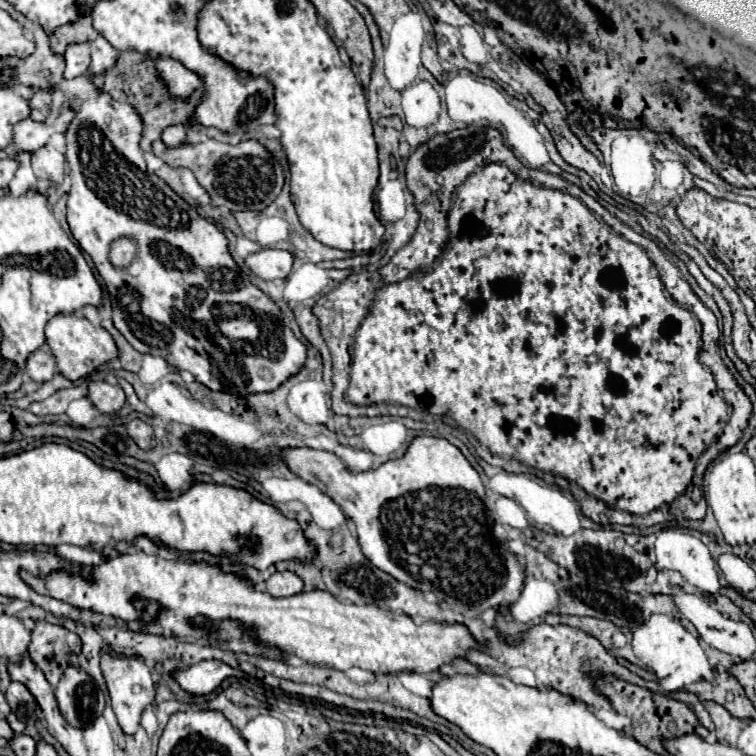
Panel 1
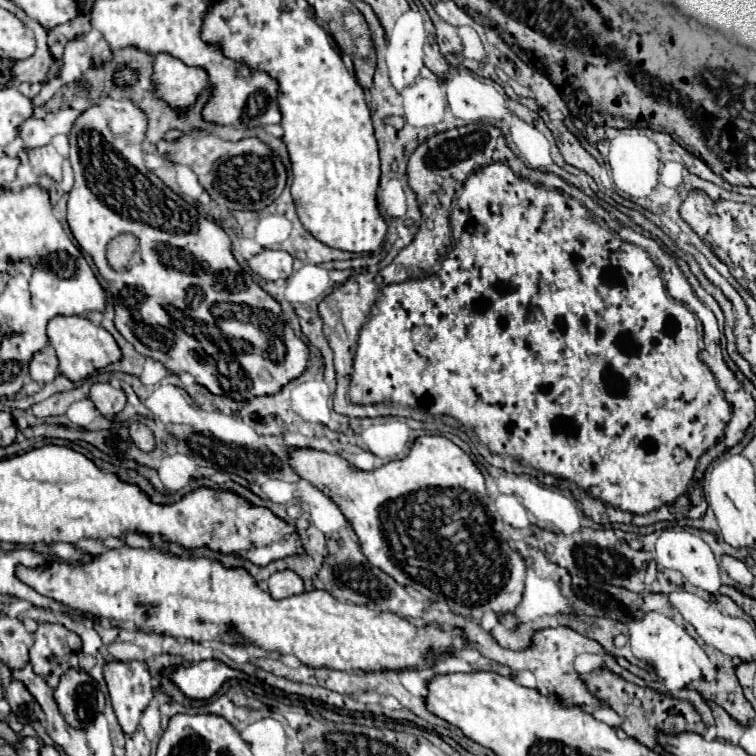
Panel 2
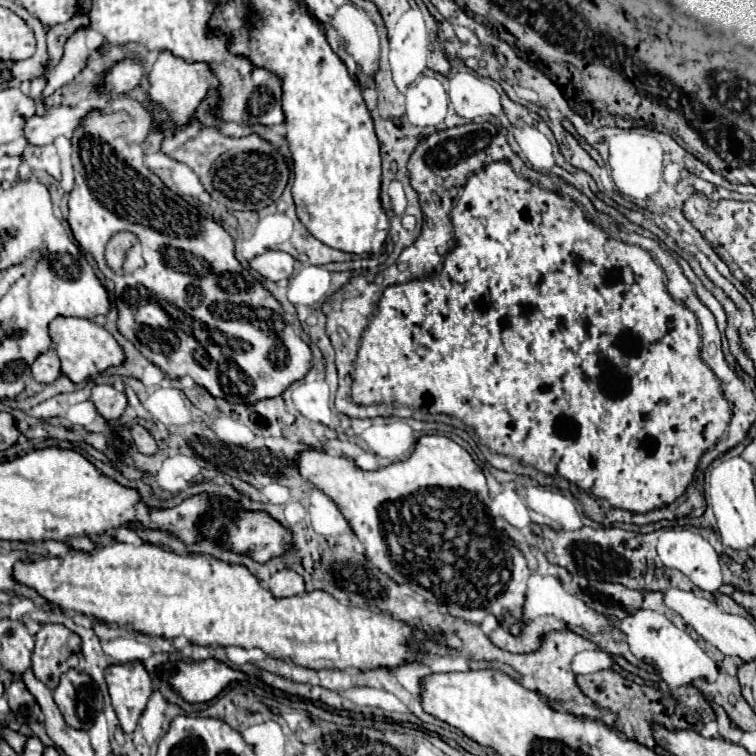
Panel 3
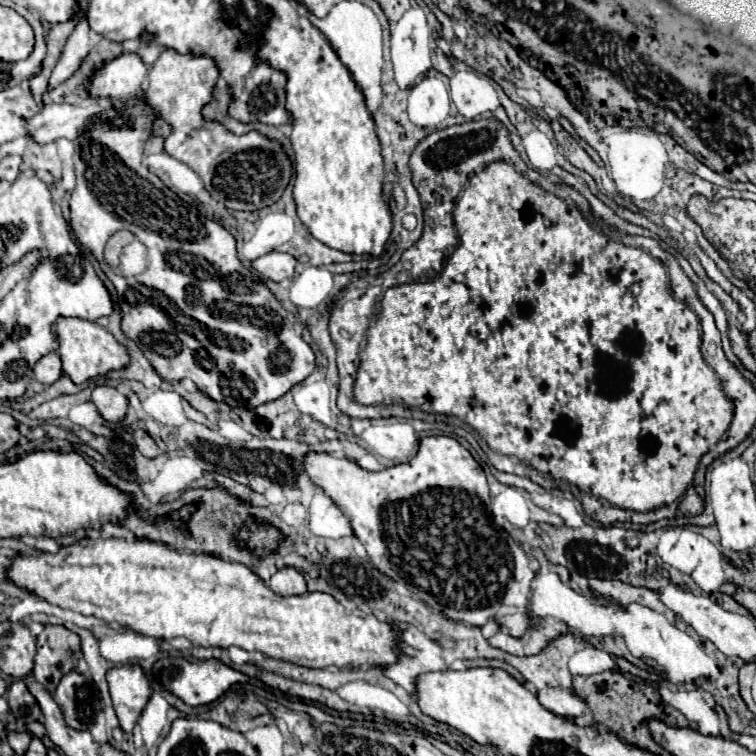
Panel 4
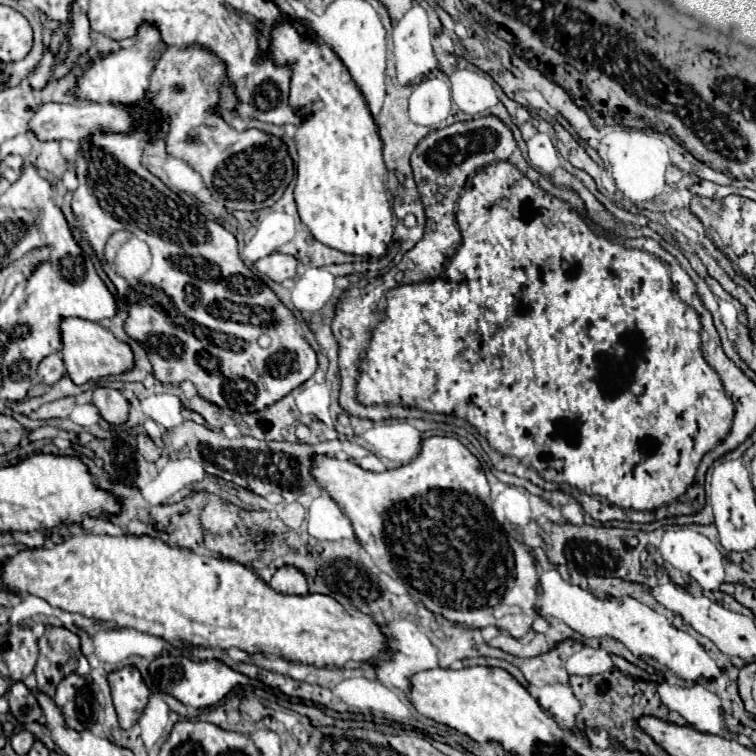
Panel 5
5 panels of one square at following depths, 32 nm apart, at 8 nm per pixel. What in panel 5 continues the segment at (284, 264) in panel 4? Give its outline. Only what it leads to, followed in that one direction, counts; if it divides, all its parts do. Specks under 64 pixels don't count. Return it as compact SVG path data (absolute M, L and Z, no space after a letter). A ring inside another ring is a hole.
M270 254L262 260L258 260L256 264L256 270L266 274L268 278L272 278L274 282L284 282L288 278L294 278L296 276L296 268L298 268L298 260L294 256L288 256L288 254Z

